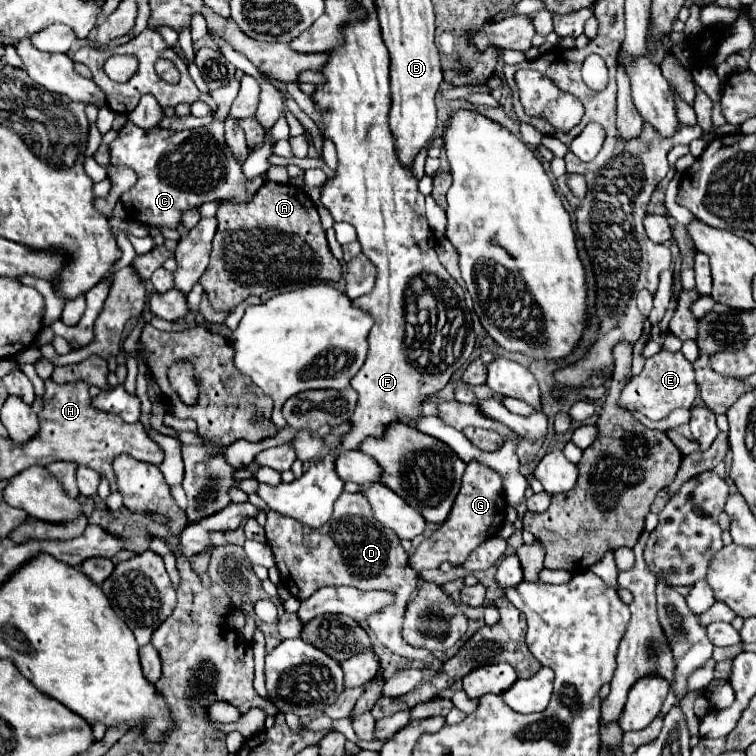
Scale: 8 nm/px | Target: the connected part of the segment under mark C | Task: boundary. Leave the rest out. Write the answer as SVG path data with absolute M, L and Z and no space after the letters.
M127 122L109 148L113 166L127 166L137 174L135 186L121 196L127 214L149 226L175 228L187 210L205 202L251 200L255 190L267 180L267 172L255 178L245 178L243 162L235 158L227 144L219 144L213 138L203 138L193 130L177 132L159 126L145 130L133 122Z

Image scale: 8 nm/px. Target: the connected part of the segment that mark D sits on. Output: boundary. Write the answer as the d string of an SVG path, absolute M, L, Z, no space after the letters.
M343 492L335 502L335 512L327 524L317 530L309 530L303 524L295 522L289 516L267 510L265 524L267 544L273 550L275 564L281 572L281 582L291 590L297 600L309 598L315 590L323 586L355 586L361 590L389 590L395 594L395 604L383 608L367 620L367 626L373 630L377 640L387 646L391 652L421 660L427 668L439 672L443 660L425 648L409 646L401 636L401 620L405 614L407 600L417 584L417 572L409 568L409 556L403 550L395 532L385 528L373 518L371 506L363 494Z

